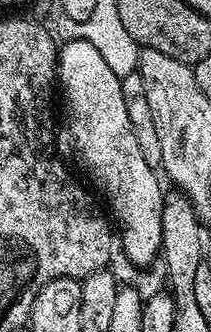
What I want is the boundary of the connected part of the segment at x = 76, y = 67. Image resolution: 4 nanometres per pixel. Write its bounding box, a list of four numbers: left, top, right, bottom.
[58,38,166,264]

